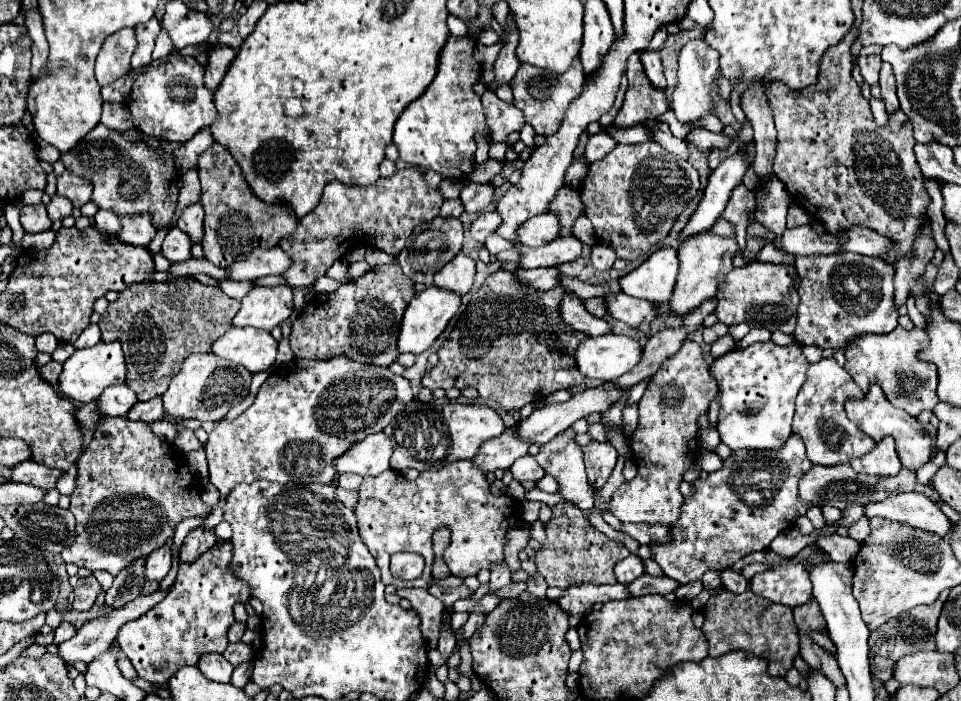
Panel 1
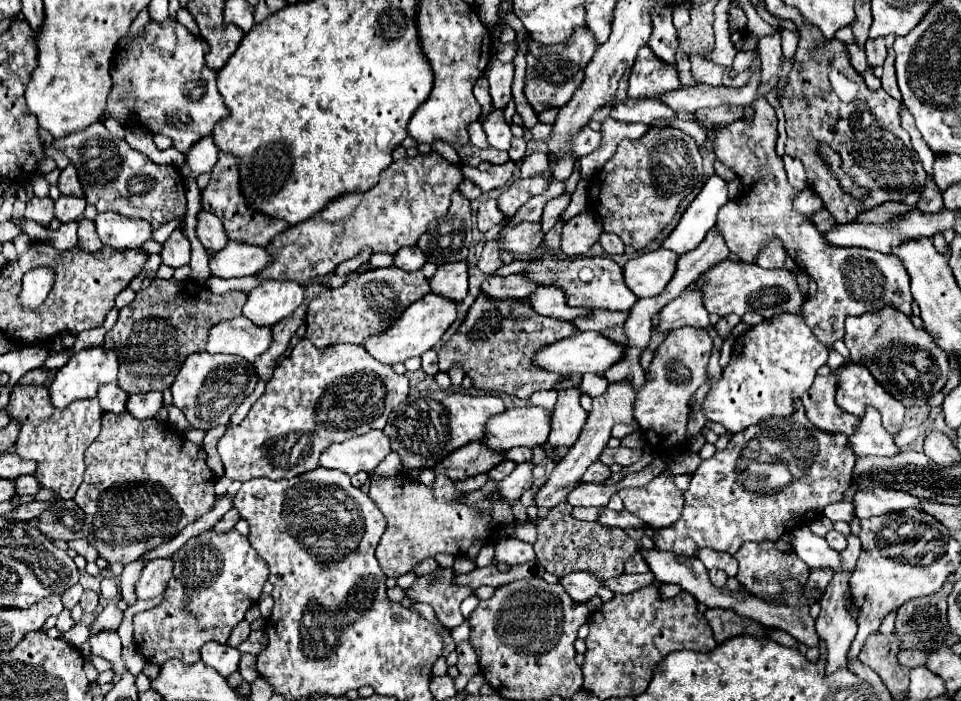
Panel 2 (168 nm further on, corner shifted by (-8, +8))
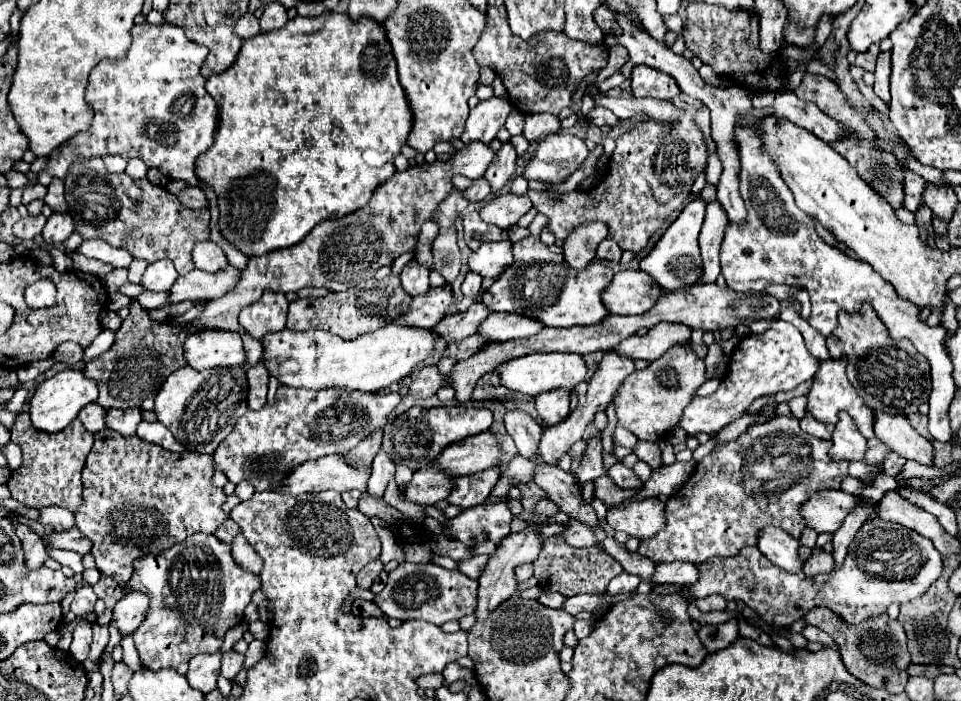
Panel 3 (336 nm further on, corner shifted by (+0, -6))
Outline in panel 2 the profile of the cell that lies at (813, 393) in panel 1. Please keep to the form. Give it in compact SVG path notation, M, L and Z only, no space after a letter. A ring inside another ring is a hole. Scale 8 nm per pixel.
M835 374L817 376L813 386L803 394L805 414L813 426L825 432L841 432L851 436L855 424L859 422L857 416L851 416L835 404Z

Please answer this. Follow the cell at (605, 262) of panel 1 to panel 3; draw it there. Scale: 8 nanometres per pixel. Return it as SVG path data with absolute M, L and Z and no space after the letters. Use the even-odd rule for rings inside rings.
M603 240L597 248L597 258L607 264L617 264L621 258L621 248L615 246L613 240Z

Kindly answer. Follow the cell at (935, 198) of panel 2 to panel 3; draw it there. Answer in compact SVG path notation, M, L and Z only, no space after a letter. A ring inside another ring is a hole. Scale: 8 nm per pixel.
M905 170L905 172L907 172L907 176L905 176L905 204L903 206L911 212L917 212L919 206L923 204L921 196L923 196L927 182L911 170Z

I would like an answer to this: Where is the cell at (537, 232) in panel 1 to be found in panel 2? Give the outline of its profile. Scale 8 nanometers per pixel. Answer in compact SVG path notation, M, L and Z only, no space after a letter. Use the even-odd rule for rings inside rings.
M521 222L503 226L499 232L499 248L511 254L533 254L543 242L543 232L537 222Z

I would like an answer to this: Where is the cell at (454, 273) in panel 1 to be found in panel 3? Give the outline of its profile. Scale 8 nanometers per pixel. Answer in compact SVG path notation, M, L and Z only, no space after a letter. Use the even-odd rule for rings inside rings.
M449 284L441 288L429 288L427 294L413 298L411 310L405 316L399 316L395 324L433 328L435 322L441 322L449 314L451 300L453 300L453 290Z

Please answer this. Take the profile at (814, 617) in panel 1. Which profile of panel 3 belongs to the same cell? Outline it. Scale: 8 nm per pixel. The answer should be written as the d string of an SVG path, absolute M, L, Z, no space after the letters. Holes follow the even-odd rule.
M813 548L813 556L805 562L805 568L803 568L807 578L815 578L817 574L831 572L831 570L833 570L833 556L821 548Z

